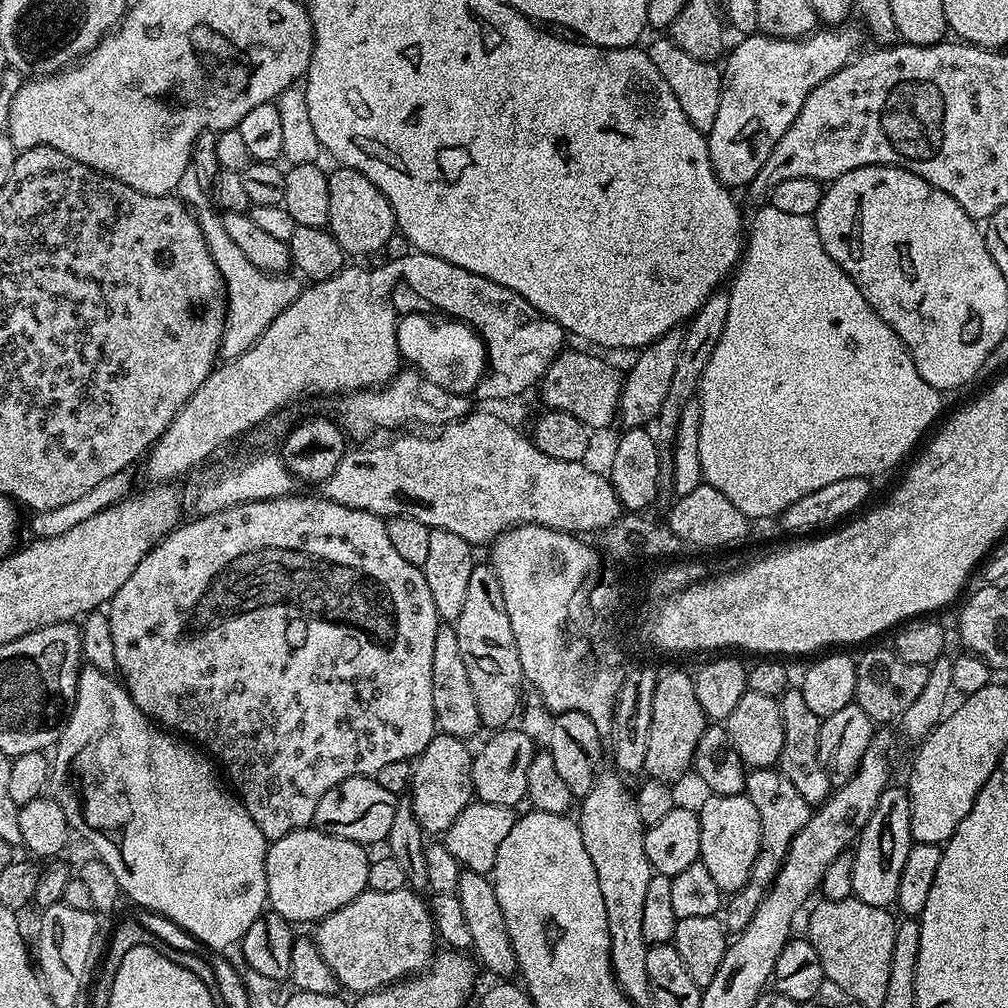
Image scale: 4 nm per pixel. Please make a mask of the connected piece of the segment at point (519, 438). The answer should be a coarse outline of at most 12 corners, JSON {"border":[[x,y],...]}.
{"border":[[473,410],[345,451],[323,495],[473,546],[599,534],[612,481]]}

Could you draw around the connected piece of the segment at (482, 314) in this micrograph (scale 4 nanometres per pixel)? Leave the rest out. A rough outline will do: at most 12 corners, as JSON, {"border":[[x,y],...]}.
{"border":[[415,250],[309,283],[147,453],[176,481],[307,392],[387,385],[437,308],[484,341],[474,391],[535,389],[561,324]]}

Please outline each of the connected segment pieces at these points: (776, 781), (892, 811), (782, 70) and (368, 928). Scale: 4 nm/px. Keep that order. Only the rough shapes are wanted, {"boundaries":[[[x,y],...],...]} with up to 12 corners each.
{"boundaries":[[[775,767],[751,769],[744,792],[762,838],[746,886],[731,893],[724,926],[754,918],[813,805]],[[889,786],[854,844],[852,896],[891,909],[914,841]],[[861,29],[753,34],[727,53],[706,134],[721,184],[751,184]],[[365,890],[314,928],[341,989],[377,992],[428,967],[429,905]]]}

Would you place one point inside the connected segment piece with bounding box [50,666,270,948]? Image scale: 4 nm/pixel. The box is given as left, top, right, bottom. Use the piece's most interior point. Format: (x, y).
(154, 809)

